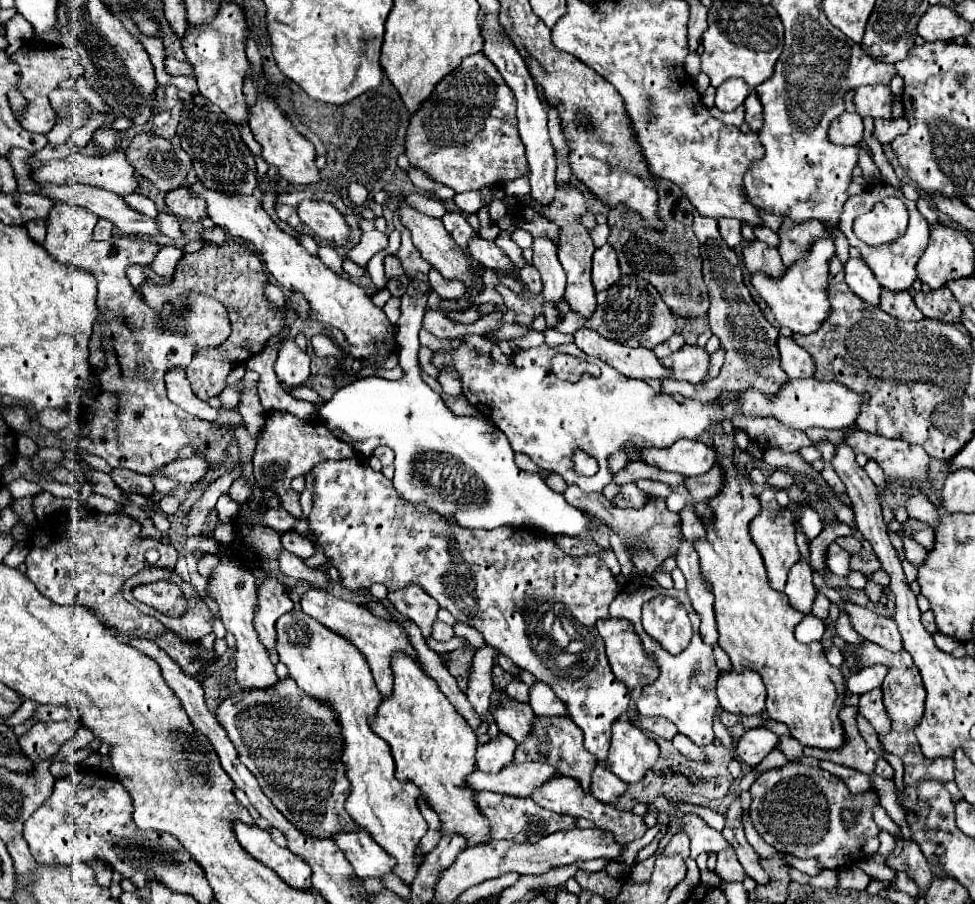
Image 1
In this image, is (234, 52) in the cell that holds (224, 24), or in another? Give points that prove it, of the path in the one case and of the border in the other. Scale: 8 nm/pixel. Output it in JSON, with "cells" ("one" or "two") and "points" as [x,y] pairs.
{"cells":"one","points":[[228,38]]}

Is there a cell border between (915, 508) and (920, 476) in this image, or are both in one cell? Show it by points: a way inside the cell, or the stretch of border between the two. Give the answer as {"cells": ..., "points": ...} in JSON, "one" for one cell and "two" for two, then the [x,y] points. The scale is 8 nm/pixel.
{"cells":"two","points":[[924,492],[924,494],[938,507]]}

